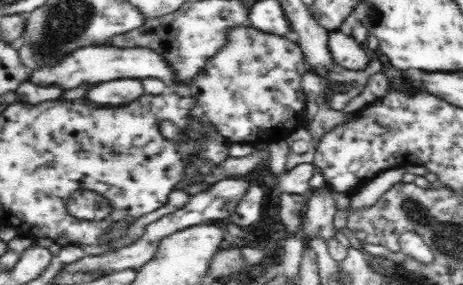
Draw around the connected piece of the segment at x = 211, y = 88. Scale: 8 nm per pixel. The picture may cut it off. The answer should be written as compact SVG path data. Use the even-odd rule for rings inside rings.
M250 24L230 26L224 32L224 44L193 78L188 93L197 100L204 119L230 142L256 144L285 140L303 122L305 92L301 80L309 70L304 60L302 49L285 36L256 30Z

